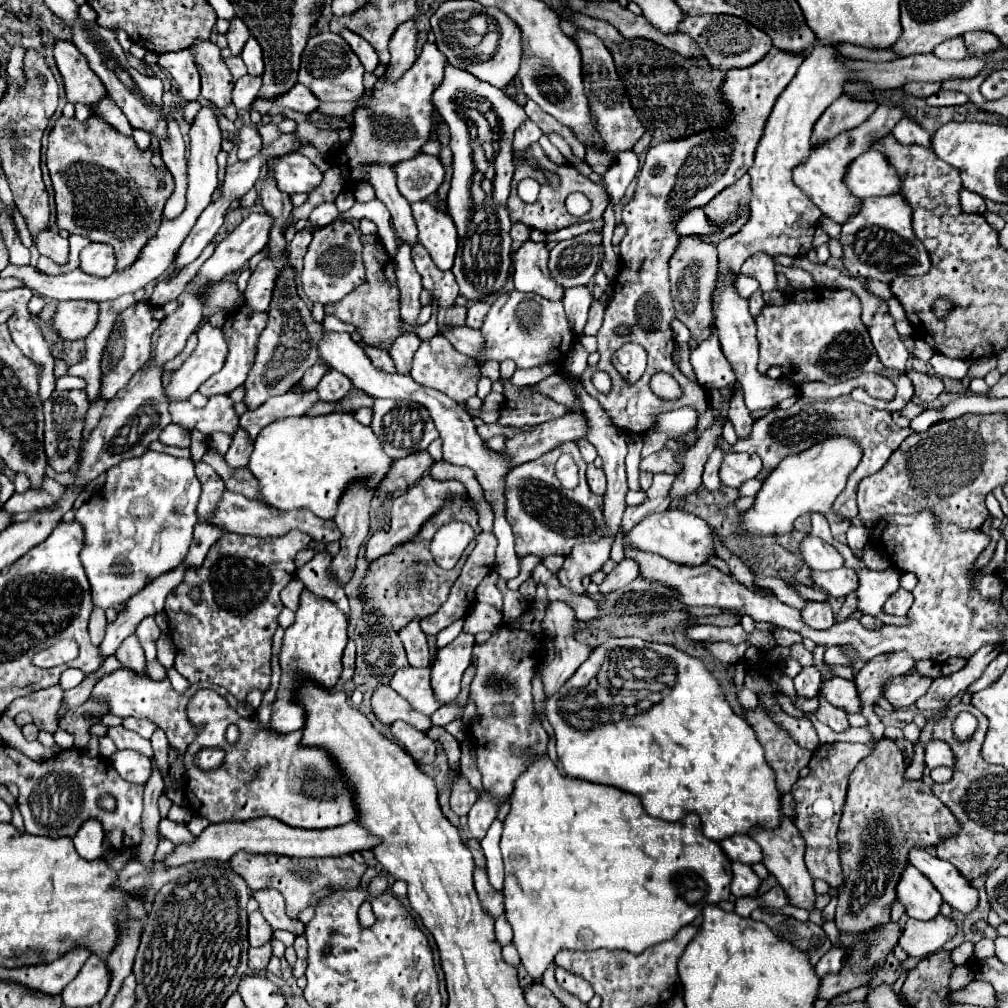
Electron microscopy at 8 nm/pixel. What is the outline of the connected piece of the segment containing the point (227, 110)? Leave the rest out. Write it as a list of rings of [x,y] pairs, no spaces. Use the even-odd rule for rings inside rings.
[[[198,41],[190,47],[190,53],[194,55],[202,77],[202,97],[206,97],[220,111],[220,115],[236,121],[236,107],[232,105],[234,79],[220,57],[218,45],[210,41]]]

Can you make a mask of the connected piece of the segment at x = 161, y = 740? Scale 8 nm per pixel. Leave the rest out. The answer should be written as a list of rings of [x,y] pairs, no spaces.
[[[156,729],[156,733],[152,735],[152,749],[154,749],[154,759],[156,759],[156,765],[158,765],[158,769],[160,769],[160,773],[164,773],[164,777],[166,777],[166,773],[168,773],[168,739],[166,739],[166,735],[164,735],[164,731],[162,729]]]

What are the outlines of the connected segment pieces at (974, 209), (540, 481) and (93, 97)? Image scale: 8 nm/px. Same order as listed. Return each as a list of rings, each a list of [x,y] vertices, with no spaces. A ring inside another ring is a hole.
[[[962,189],[960,191],[960,205],[962,205],[962,211],[968,211],[968,213],[978,213],[982,215],[986,211],[986,205],[984,205],[984,199],[968,189]]]
[[[564,443],[544,453],[540,459],[528,461],[524,465],[514,467],[508,473],[506,481],[506,517],[512,525],[516,539],[516,555],[536,555],[540,559],[548,555],[568,555],[576,543],[598,541],[600,533],[604,533],[604,497],[594,495],[586,483],[586,463],[578,451],[576,443]],[[562,453],[574,457],[580,467],[580,483],[576,489],[564,489],[554,475],[554,465]]]
[[[58,41],[54,49],[54,57],[62,73],[66,97],[70,103],[82,103],[82,105],[94,107],[100,103],[100,99],[106,97],[104,85],[100,85],[100,79],[96,77],[96,73],[88,69],[88,61],[76,49],[76,45]]]

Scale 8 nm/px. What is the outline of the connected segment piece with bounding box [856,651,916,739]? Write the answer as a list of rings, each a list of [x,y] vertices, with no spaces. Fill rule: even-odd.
[[[884,653],[880,657],[874,657],[868,661],[856,675],[856,687],[858,695],[862,699],[862,715],[868,719],[868,731],[882,739],[884,725],[874,713],[874,701],[876,701],[876,689],[882,689],[882,685],[896,675],[906,675],[914,671],[916,659],[908,657],[908,653]]]

